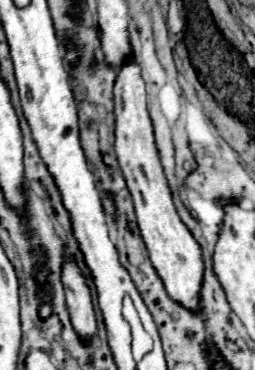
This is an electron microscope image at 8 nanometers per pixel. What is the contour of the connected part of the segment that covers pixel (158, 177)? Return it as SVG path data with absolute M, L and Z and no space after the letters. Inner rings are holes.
M134 58L126 60L116 74L114 116L116 116L116 156L120 162L120 170L126 178L128 190L134 198L138 228L148 248L150 262L154 264L158 276L162 278L168 296L174 302L178 302L180 306L192 312L200 312L202 310L200 288L204 280L202 250L200 250L200 244L190 234L190 230L182 224L182 220L176 214L172 194L170 194L170 188L164 178L164 172L158 160L158 152L154 146L152 122L148 116L148 106L146 106L146 84L142 80L142 68Z

